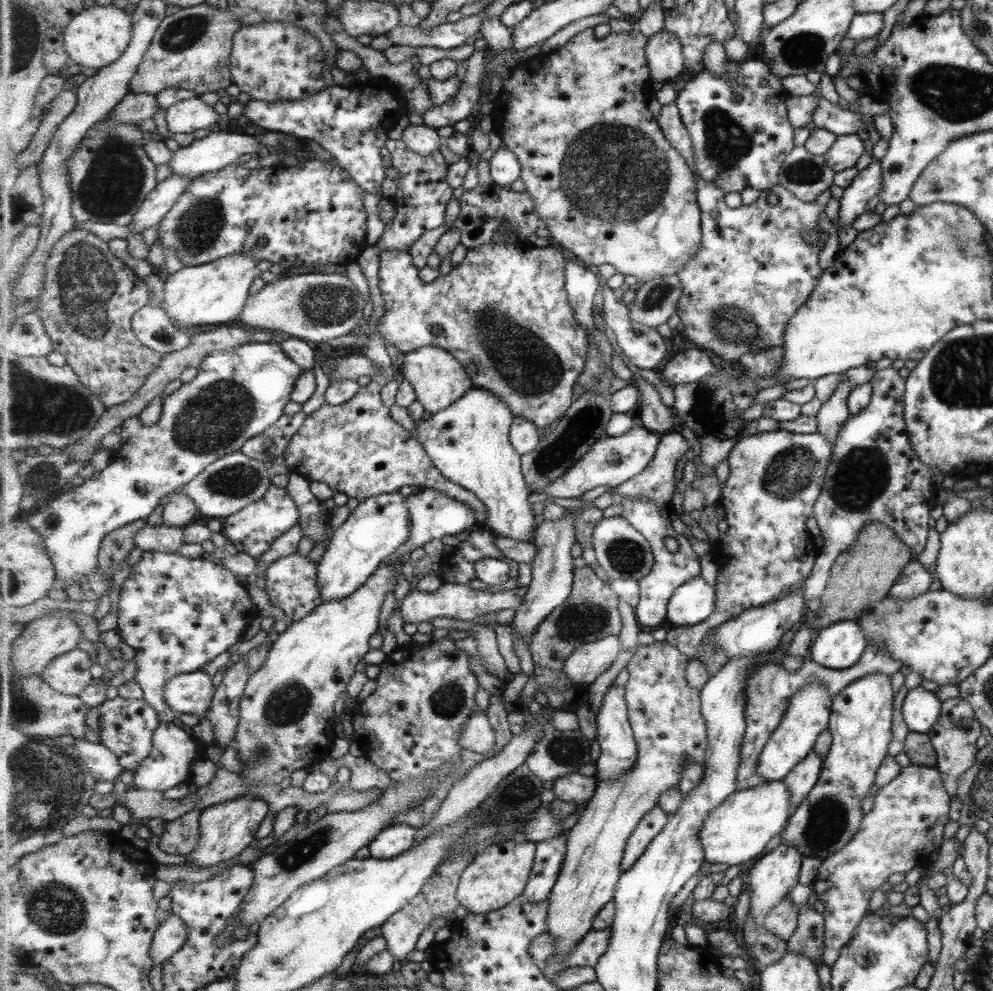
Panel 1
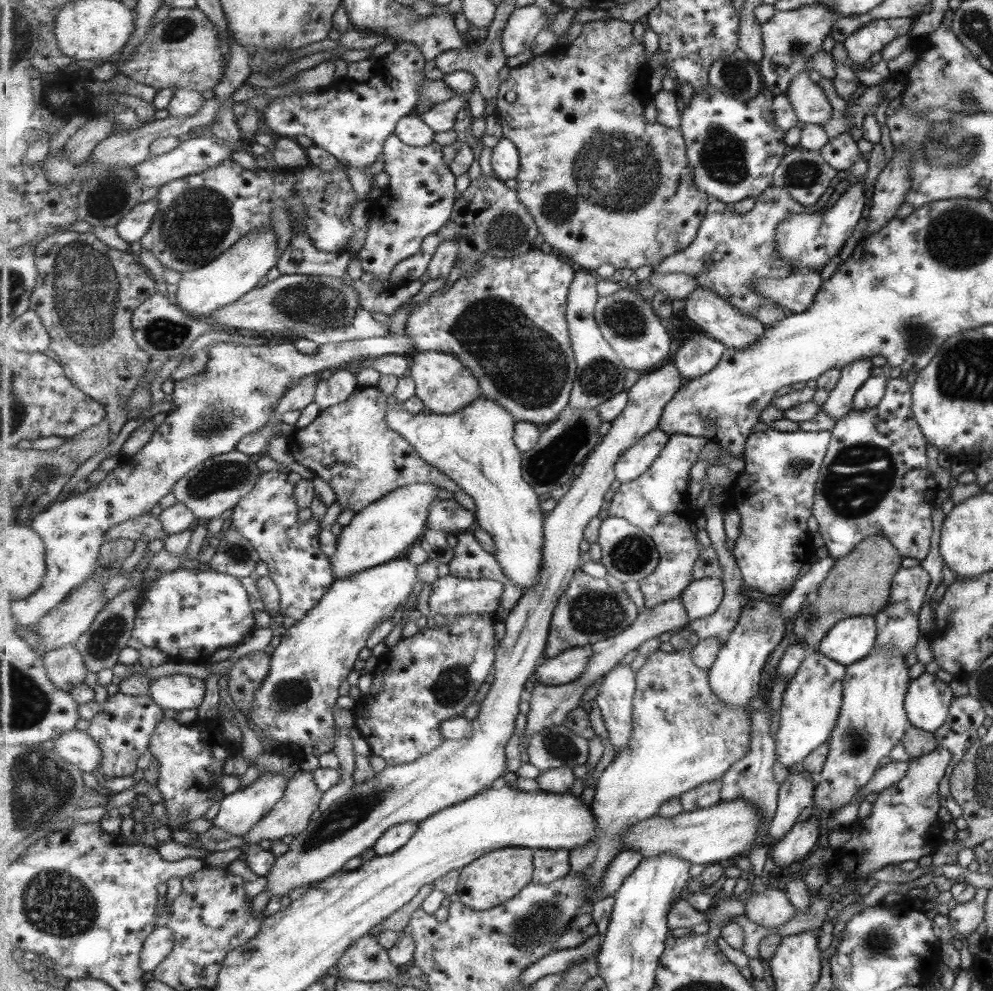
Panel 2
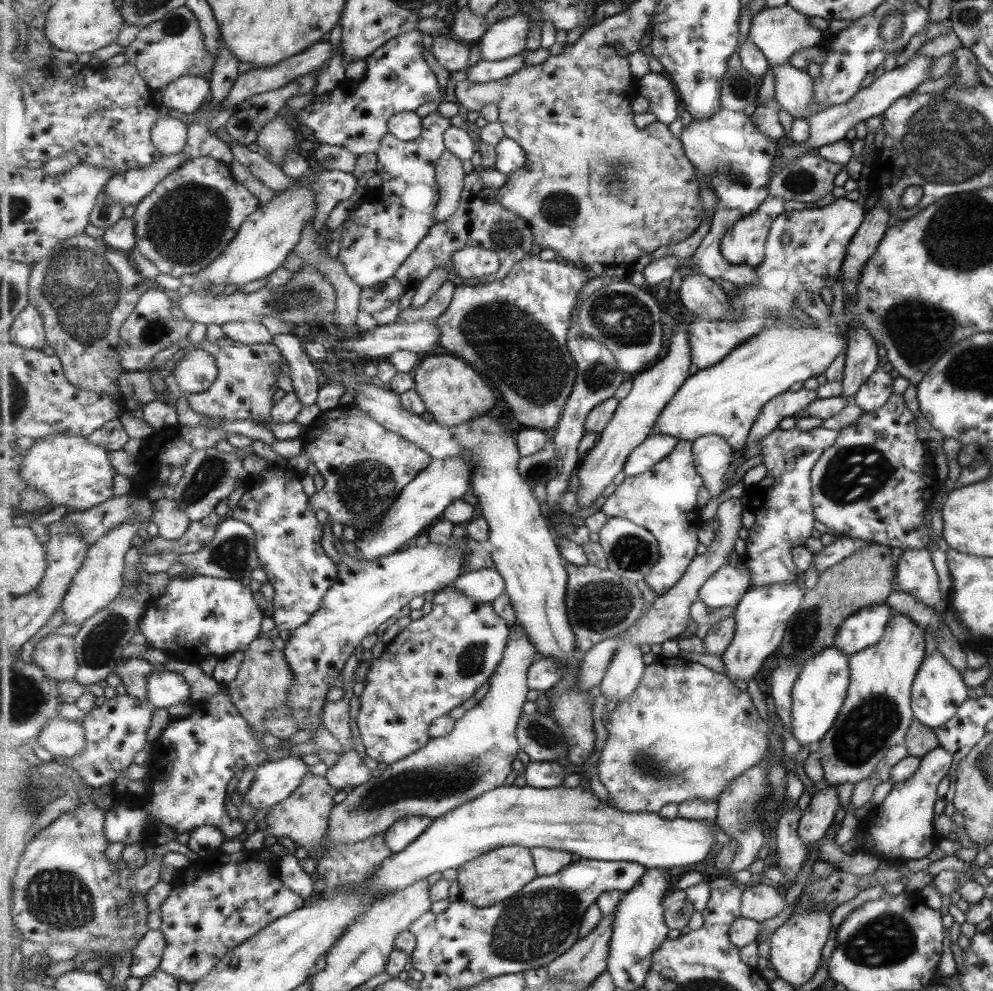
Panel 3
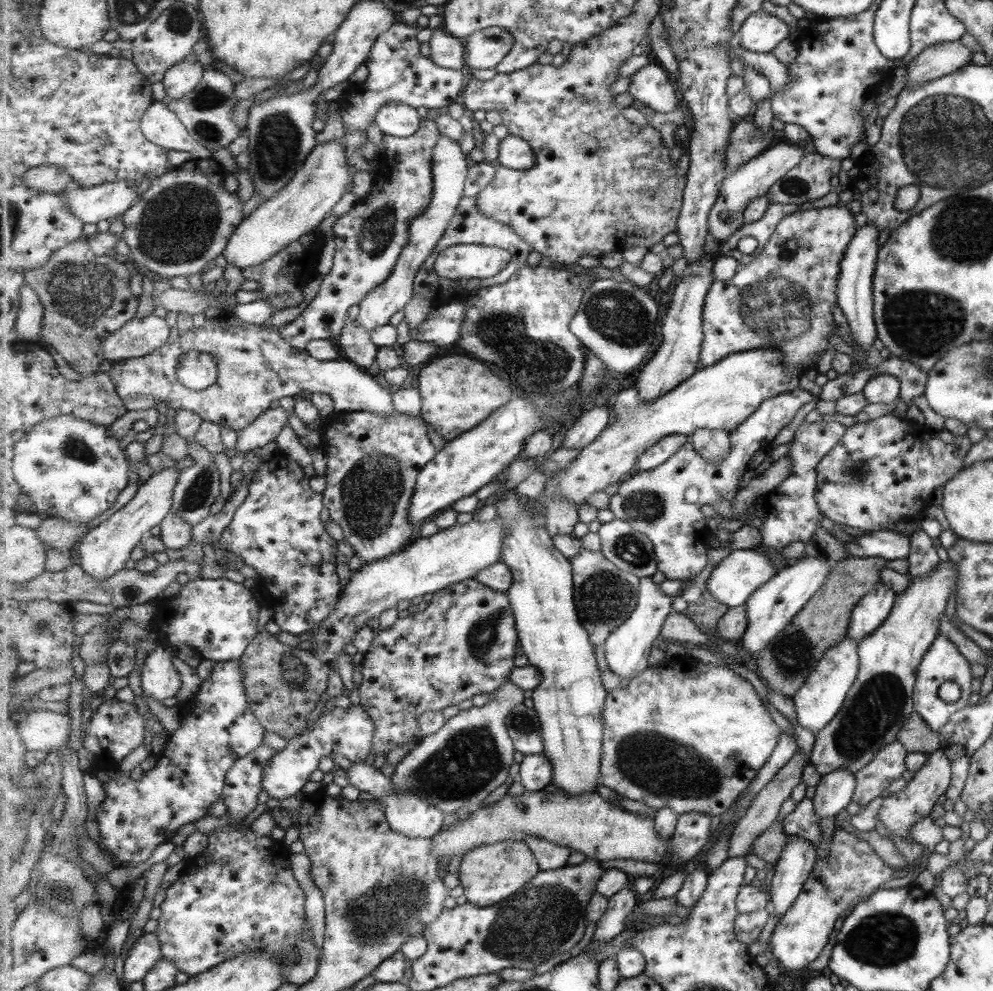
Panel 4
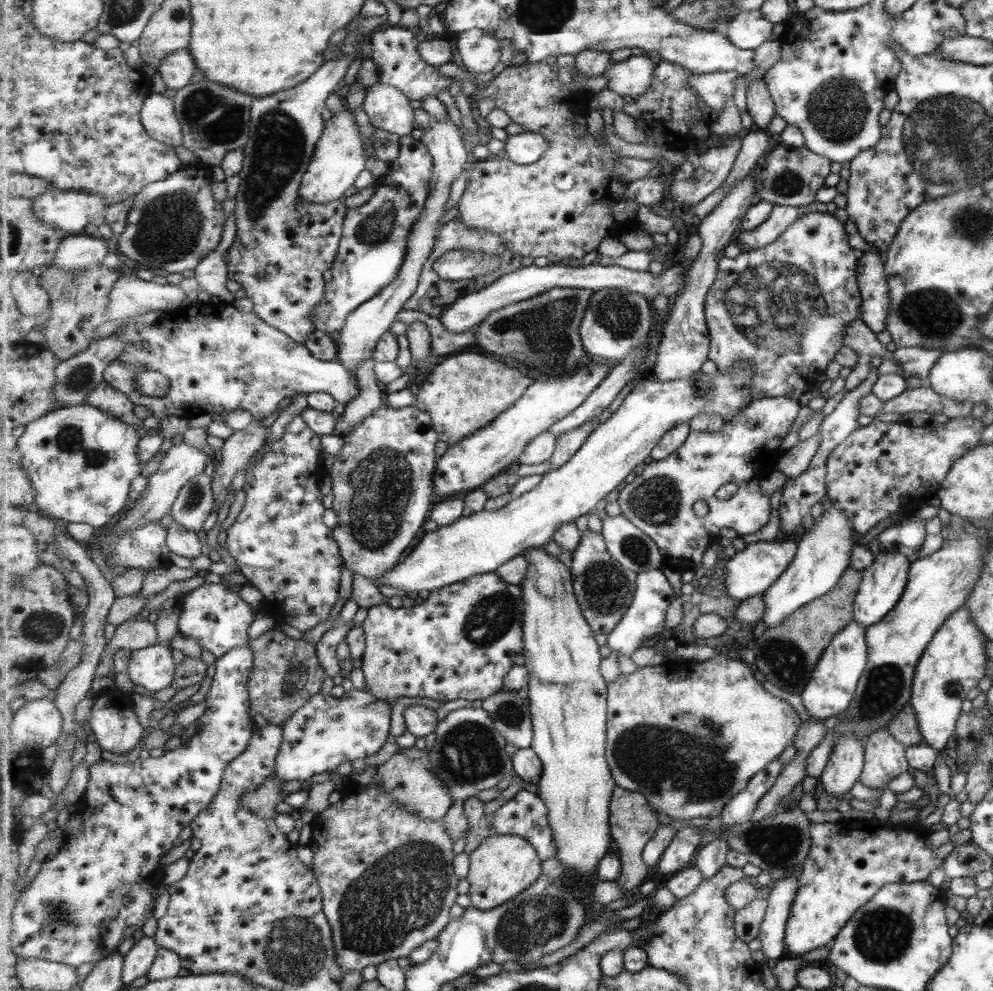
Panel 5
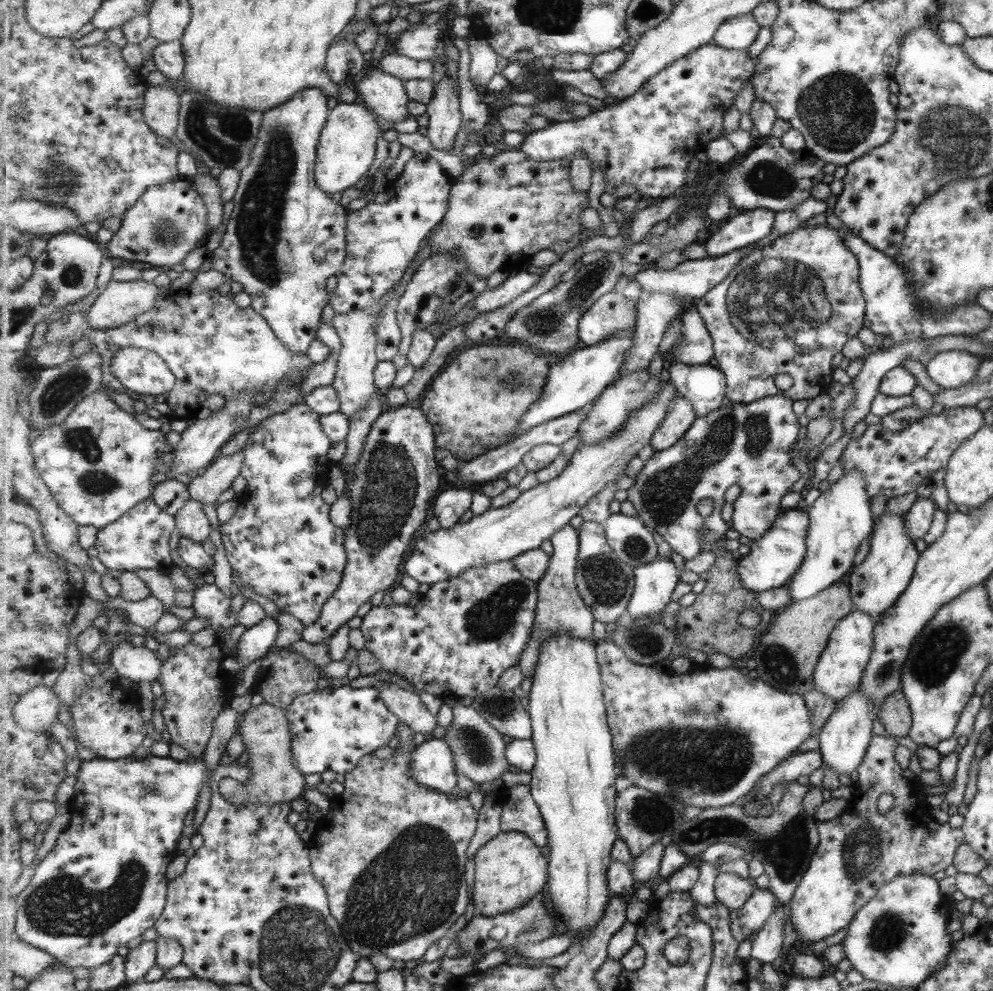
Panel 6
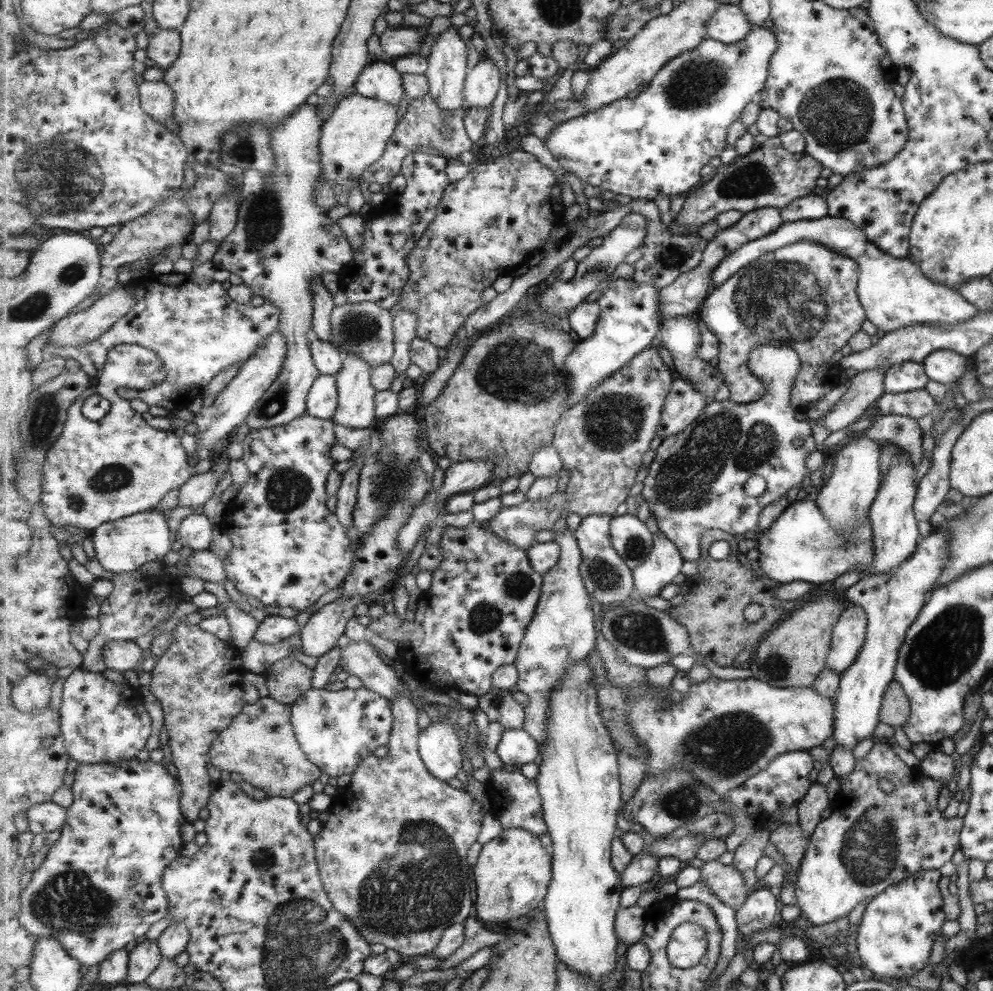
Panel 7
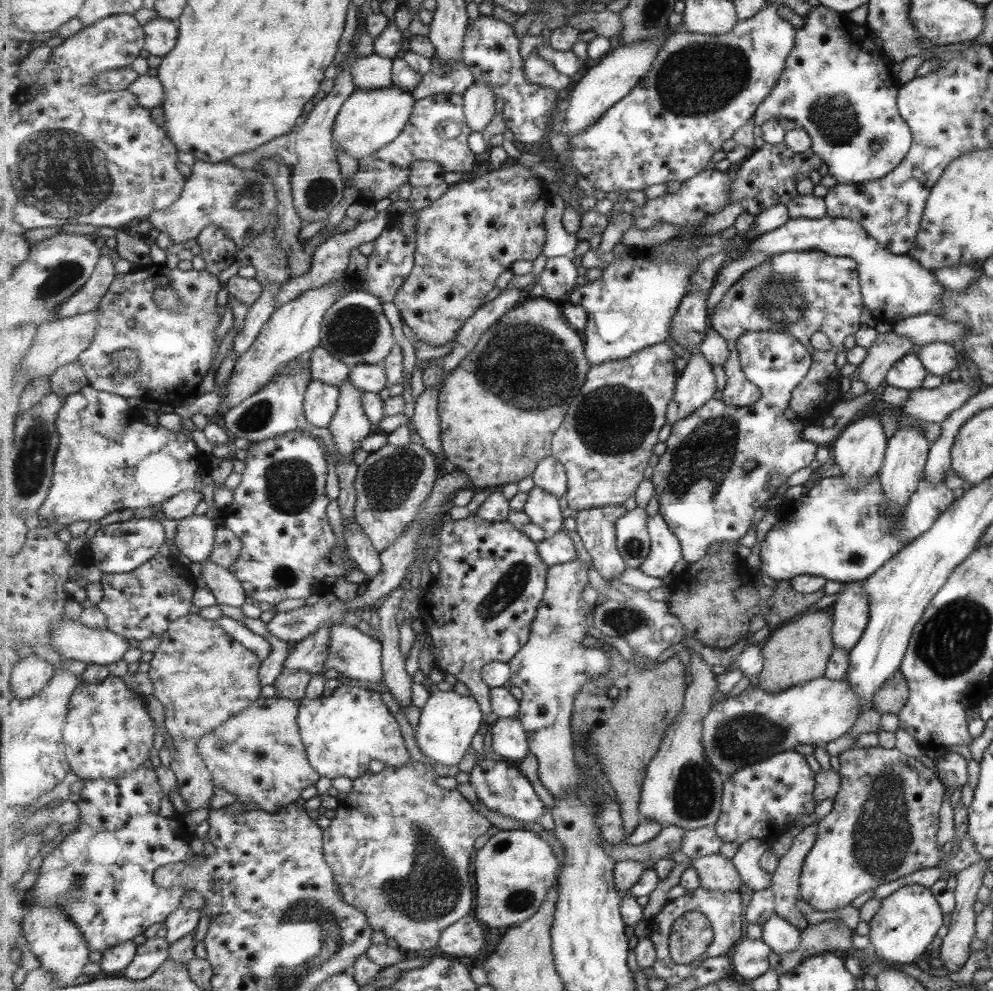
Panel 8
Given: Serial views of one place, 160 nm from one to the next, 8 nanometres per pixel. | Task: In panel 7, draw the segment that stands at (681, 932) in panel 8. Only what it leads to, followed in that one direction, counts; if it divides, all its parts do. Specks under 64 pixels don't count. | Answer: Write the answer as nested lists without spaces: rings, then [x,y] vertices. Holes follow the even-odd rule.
[[[696,922],[683,923],[670,939],[668,958],[676,968],[693,968],[702,963],[708,952],[704,928]]]

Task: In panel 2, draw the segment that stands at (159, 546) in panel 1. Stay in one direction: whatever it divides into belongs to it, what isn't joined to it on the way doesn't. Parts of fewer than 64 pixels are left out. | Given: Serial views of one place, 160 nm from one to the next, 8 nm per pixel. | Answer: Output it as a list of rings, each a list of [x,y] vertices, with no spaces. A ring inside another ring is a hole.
[[[145,514],[137,519],[123,522],[119,527],[111,529],[105,534],[105,542],[121,538],[130,539],[135,542],[138,540],[146,543],[160,540],[166,542],[170,534],[163,528],[160,518],[155,518],[152,514]]]

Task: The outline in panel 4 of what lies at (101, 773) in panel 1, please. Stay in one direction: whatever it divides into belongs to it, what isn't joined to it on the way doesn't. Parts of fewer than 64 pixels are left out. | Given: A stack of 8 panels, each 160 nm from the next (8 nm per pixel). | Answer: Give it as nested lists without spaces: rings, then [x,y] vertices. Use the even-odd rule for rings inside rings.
[[[31,711],[19,723],[18,731],[35,759],[62,750],[69,742],[71,718],[53,711]]]

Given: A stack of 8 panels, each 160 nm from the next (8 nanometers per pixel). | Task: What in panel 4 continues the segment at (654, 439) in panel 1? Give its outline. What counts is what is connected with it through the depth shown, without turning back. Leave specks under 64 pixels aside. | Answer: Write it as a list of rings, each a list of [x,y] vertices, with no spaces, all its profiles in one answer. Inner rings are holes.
[[[683,434],[666,436],[640,456],[633,468],[634,472],[655,470],[671,459],[688,442],[689,436]]]

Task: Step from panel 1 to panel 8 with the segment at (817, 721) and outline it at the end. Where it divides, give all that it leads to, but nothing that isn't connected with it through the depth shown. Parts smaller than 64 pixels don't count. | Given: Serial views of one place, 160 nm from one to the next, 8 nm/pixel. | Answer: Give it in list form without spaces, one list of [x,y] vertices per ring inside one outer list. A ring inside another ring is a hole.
[[[860,582],[845,583],[837,596],[832,604],[832,643],[834,648],[849,652],[868,625],[868,599]]]

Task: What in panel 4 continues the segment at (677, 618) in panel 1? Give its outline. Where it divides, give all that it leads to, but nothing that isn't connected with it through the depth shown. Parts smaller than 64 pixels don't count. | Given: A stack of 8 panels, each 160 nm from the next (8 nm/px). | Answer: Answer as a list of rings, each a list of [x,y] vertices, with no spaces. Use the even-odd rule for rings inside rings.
[[[753,549],[733,550],[714,567],[706,581],[706,588],[721,604],[730,608],[738,608],[747,604],[750,596],[779,572],[772,563],[773,561],[762,552],[760,554]]]

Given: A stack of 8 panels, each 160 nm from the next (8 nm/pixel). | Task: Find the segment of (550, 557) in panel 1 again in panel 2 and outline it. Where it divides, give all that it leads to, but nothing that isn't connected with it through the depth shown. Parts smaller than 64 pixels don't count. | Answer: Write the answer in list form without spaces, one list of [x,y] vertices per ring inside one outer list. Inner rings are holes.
[[[671,361],[661,368],[650,373],[641,373],[639,379],[628,390],[630,401],[627,408],[619,418],[612,421],[612,431],[606,434],[600,445],[590,454],[588,461],[581,466],[581,472],[572,482],[572,486],[558,502],[557,507],[546,516],[545,520],[545,562],[540,572],[540,582],[524,591],[514,609],[505,619],[506,632],[500,645],[496,649],[496,664],[494,667],[494,681],[488,691],[479,715],[472,720],[473,734],[466,736],[463,740],[444,739],[444,743],[437,747],[437,750],[421,756],[414,762],[388,766],[377,776],[356,784],[349,794],[342,800],[338,800],[327,810],[321,813],[320,817],[312,820],[310,826],[301,834],[294,837],[288,845],[288,851],[275,858],[270,871],[266,874],[271,897],[295,895],[307,888],[311,882],[319,882],[328,879],[330,876],[342,870],[343,866],[364,852],[376,846],[376,842],[391,827],[405,822],[421,822],[428,819],[432,814],[459,804],[464,800],[487,790],[493,786],[495,780],[501,778],[507,762],[505,746],[511,740],[515,732],[515,720],[519,714],[519,702],[525,690],[527,680],[533,676],[538,666],[544,662],[544,650],[548,646],[548,638],[552,630],[553,616],[561,597],[569,590],[576,575],[576,570],[583,566],[581,544],[584,538],[585,529],[589,527],[591,520],[599,516],[599,512],[605,506],[605,494],[609,492],[611,484],[617,480],[616,462],[620,456],[636,445],[645,435],[660,428],[660,420],[664,413],[666,404],[669,404],[674,396],[682,388],[683,376],[680,369]]]

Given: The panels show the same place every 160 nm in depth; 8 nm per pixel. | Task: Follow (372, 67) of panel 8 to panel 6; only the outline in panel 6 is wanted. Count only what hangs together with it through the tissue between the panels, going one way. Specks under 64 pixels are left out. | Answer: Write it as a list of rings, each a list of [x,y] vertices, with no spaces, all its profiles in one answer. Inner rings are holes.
[[[377,67],[357,87],[368,108],[382,121],[397,124],[409,116],[408,104],[412,100],[401,78],[393,77]]]

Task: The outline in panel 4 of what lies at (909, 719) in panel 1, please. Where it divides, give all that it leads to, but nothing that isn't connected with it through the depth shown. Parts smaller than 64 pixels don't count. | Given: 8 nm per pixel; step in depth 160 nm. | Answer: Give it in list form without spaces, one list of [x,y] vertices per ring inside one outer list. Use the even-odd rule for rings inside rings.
[[[937,634],[931,646],[925,651],[920,660],[920,666],[916,672],[915,689],[912,691],[912,704],[915,706],[916,713],[925,721],[925,724],[937,734],[939,730],[948,722],[953,712],[967,707],[967,698],[971,693],[970,685],[972,676],[970,673],[968,659],[956,648],[956,645],[948,640],[947,636]],[[950,680],[961,690],[961,696],[957,702],[943,702],[939,700],[937,691],[943,682]]]

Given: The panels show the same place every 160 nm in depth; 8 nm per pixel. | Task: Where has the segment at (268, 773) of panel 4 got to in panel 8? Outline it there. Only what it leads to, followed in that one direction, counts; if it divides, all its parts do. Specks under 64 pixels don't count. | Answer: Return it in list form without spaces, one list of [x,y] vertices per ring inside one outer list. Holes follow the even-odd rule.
[[[344,682],[331,695],[316,699],[305,696],[298,703],[298,724],[309,763],[320,776],[345,776],[352,780],[369,772],[373,760],[383,762],[387,768],[415,762],[405,748],[397,718],[391,714],[379,691],[353,687]]]

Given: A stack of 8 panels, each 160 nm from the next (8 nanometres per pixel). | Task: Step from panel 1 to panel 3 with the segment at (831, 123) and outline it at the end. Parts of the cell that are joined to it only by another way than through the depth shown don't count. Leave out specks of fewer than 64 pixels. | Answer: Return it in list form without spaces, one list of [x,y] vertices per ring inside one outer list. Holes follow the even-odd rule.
[[[791,64],[775,67],[777,96],[781,108],[794,119],[803,119],[806,108],[813,98],[811,78],[805,69],[797,69]]]

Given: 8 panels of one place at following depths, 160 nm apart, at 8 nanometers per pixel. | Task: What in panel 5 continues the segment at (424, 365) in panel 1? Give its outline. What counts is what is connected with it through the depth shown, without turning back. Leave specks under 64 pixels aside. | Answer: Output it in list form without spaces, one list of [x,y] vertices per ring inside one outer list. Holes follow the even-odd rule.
[[[459,352],[458,354],[446,356],[432,368],[416,394],[415,405],[432,416],[440,440],[449,446],[456,445],[473,433],[487,427],[487,424],[490,425],[499,414],[512,407],[533,383],[531,378],[523,376],[519,370],[486,358],[483,353]]]

